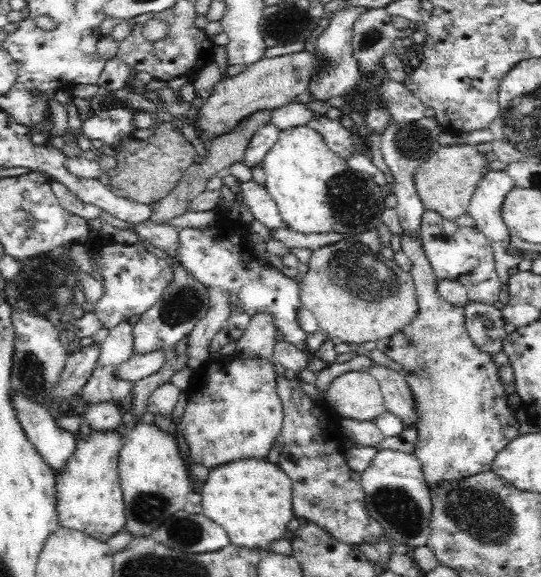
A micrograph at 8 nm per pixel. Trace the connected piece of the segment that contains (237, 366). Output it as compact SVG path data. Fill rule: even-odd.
M232 355L217 359L211 358L201 367L194 370L190 386L185 390L185 393L188 395L188 401L187 406L185 407L185 413L183 414L180 423L181 432L183 432L185 443L187 444L189 453L191 454L192 464L202 465L211 471L215 467L220 467L221 465L241 459L266 459L268 457L269 450L272 448L279 433L281 433L283 417L285 417L285 413L283 412L283 403L281 402L276 388L276 379L277 375L273 371L273 361L258 359L258 357L247 357L246 355L241 355L241 357Z

